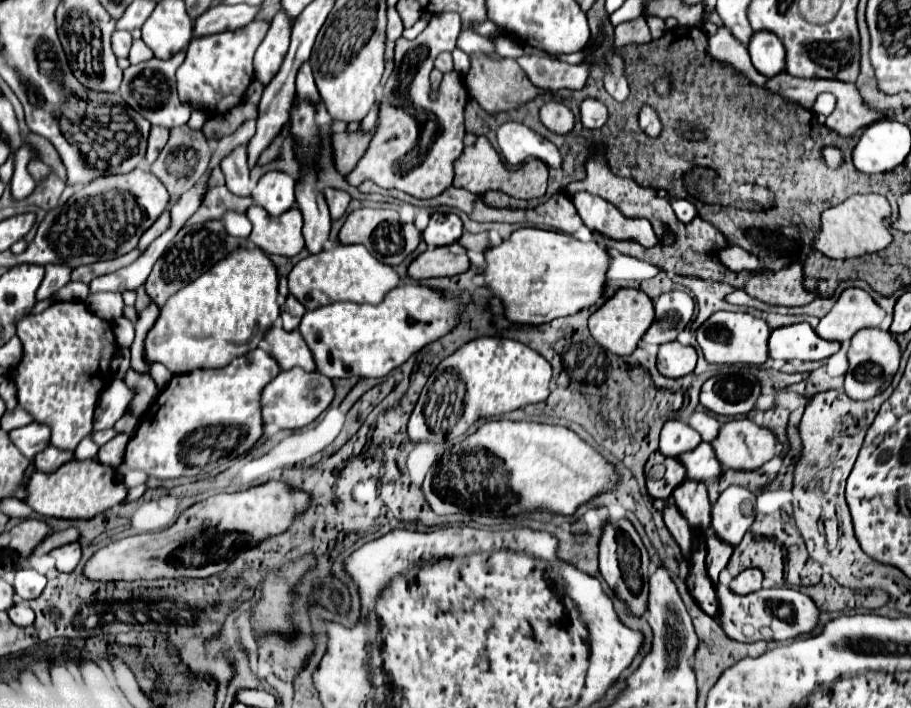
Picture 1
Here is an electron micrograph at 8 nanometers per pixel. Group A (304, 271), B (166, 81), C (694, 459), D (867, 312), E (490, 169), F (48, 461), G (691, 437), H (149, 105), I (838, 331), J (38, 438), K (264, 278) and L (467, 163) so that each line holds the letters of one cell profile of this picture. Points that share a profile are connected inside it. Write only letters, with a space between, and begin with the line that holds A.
A
B H
C
D I
E L
F
G
J
K

